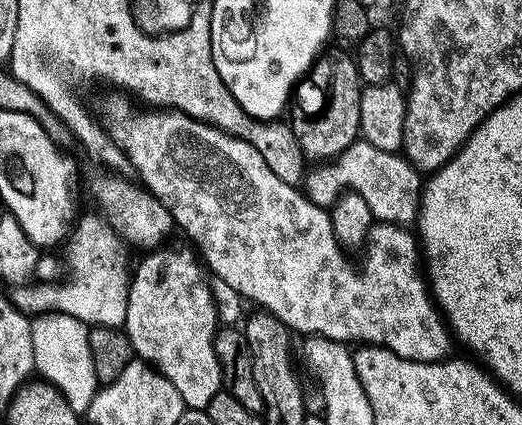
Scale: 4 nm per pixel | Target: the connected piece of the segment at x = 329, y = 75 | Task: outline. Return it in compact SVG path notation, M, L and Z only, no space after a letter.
M328 49L315 59L311 69L295 84L289 125L295 133L299 151L311 164L335 159L360 137L361 81L356 59L349 53Z

